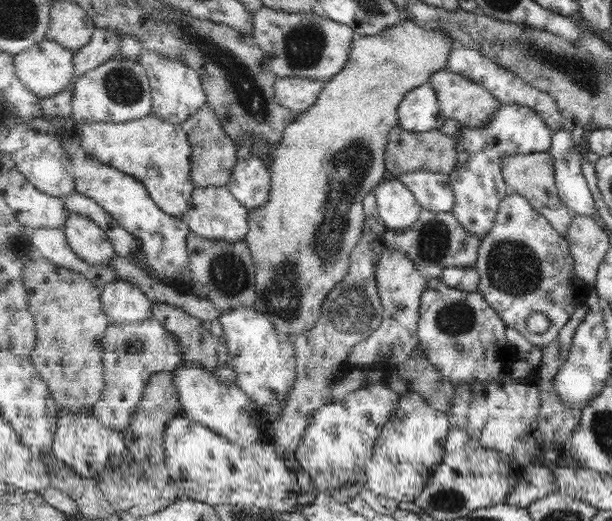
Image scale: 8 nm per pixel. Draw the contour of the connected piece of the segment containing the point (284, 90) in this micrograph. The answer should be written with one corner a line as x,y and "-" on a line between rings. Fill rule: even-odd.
284,77
277,80
275,93
284,107
299,115
317,103
324,87
325,83
316,79

